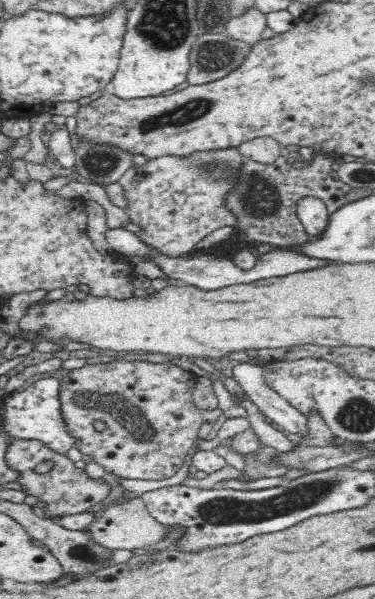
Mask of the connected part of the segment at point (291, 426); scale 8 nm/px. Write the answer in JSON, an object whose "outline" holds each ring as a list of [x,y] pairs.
{"outline":[[[239,362],[232,366],[232,373],[234,379],[264,417],[271,419],[279,429],[284,432],[289,432],[289,434],[298,434],[299,437],[305,437],[308,434],[308,418],[306,418],[303,413],[299,412],[299,410],[293,408],[293,406],[283,399],[278,392],[275,392],[267,383],[265,383],[263,367],[261,364],[255,362]]]}

